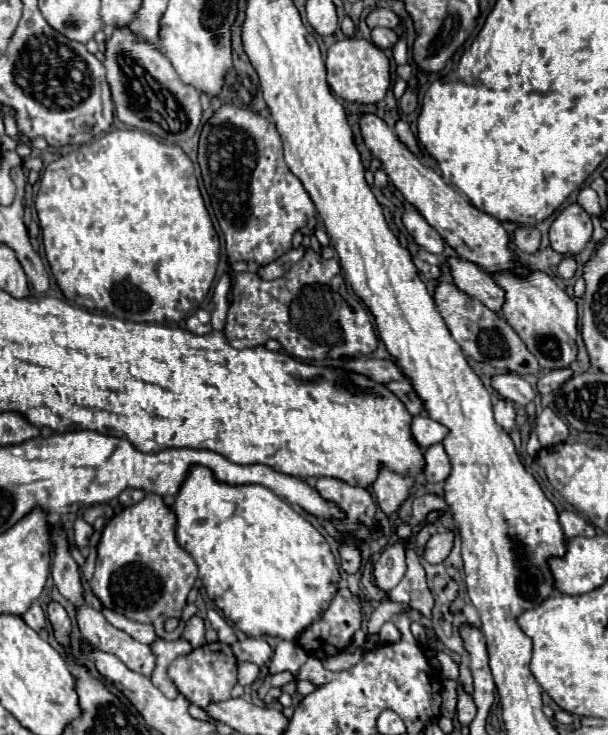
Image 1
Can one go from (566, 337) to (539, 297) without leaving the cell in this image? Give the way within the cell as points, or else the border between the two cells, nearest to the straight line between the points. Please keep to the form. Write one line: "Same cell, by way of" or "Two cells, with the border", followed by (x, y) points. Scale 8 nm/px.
Same cell, by way of (561, 333), (551, 313)

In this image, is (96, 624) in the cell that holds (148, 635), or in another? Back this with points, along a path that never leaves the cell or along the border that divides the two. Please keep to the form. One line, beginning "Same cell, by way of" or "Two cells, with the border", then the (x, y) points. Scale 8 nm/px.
Two cells, with the border (101, 608), (102, 614), (104, 614), (106, 620), (112, 626), (124, 630), (124, 632), (130, 634), (138, 642), (151, 645)

